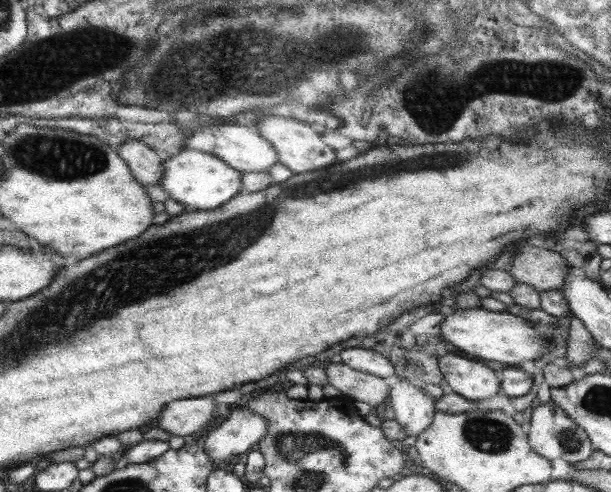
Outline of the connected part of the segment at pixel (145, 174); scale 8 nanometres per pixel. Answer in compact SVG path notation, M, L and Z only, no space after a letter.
M127 139L116 151L130 165L131 176L143 185L157 185L161 179L162 160L140 140Z

